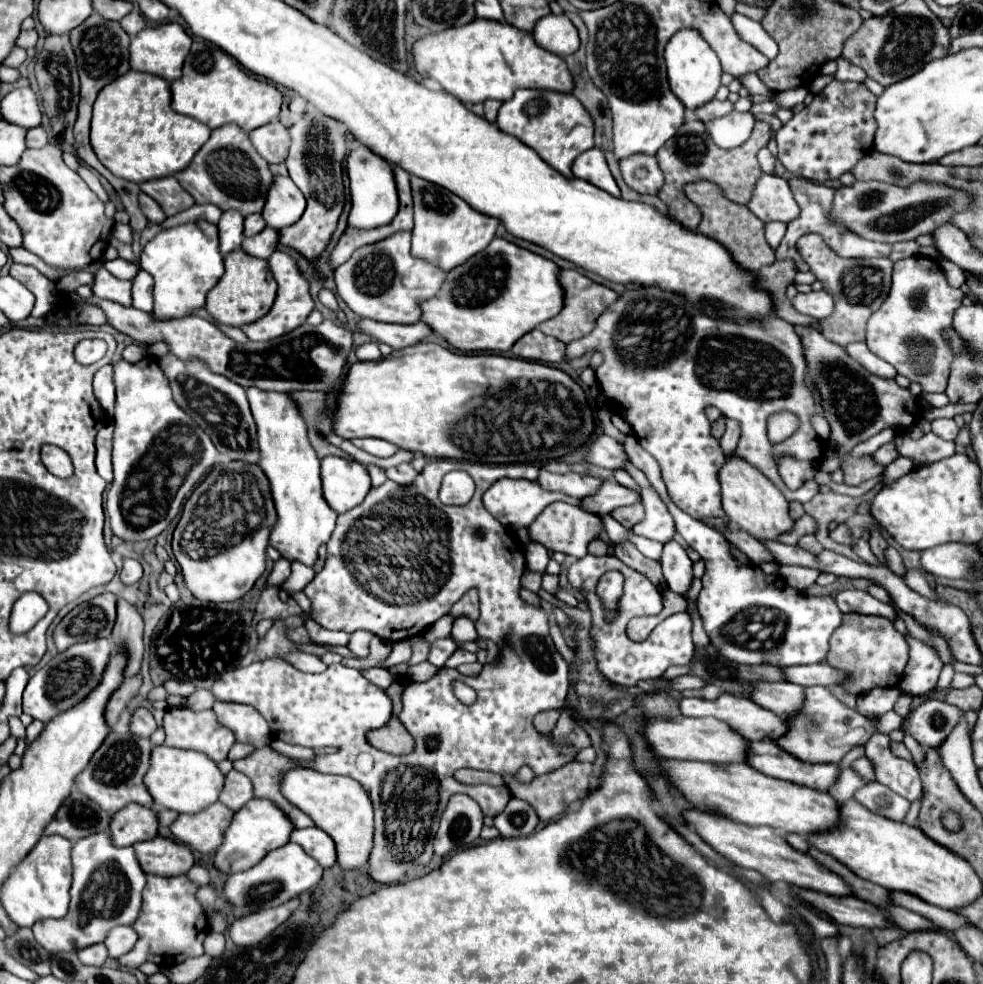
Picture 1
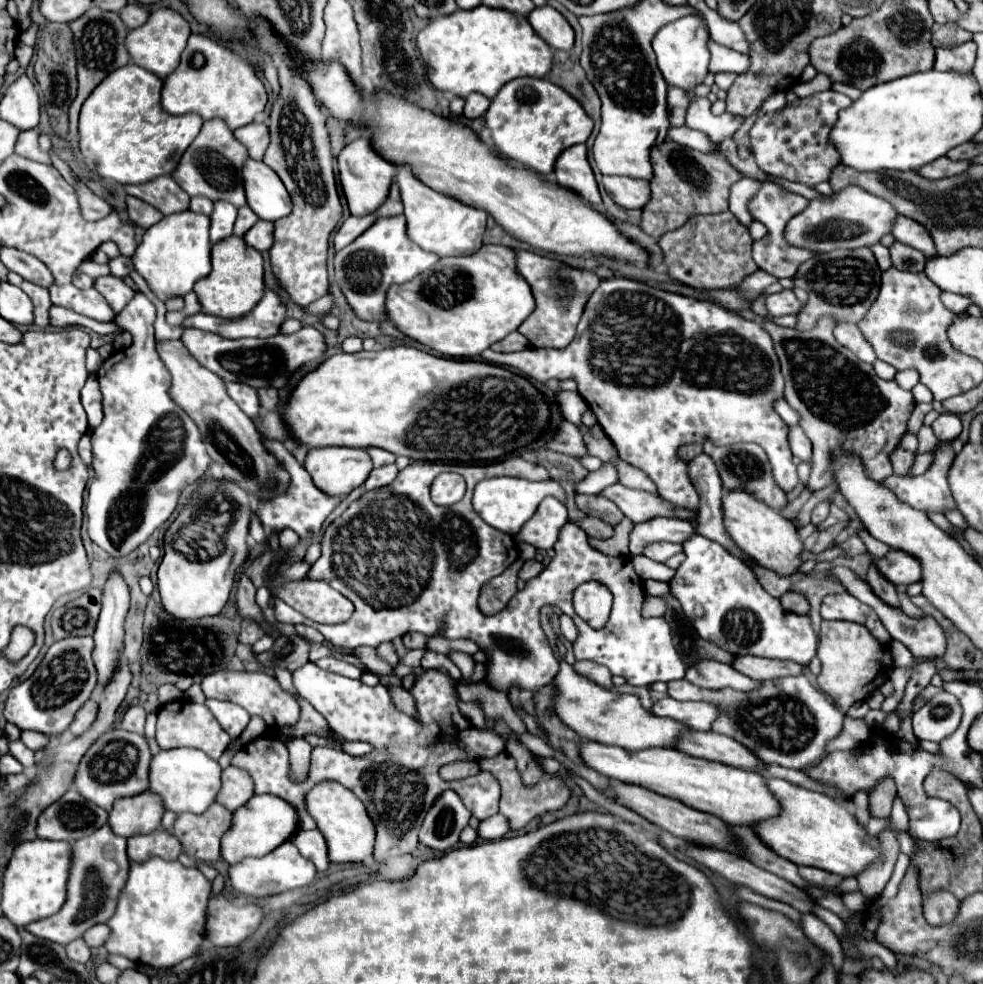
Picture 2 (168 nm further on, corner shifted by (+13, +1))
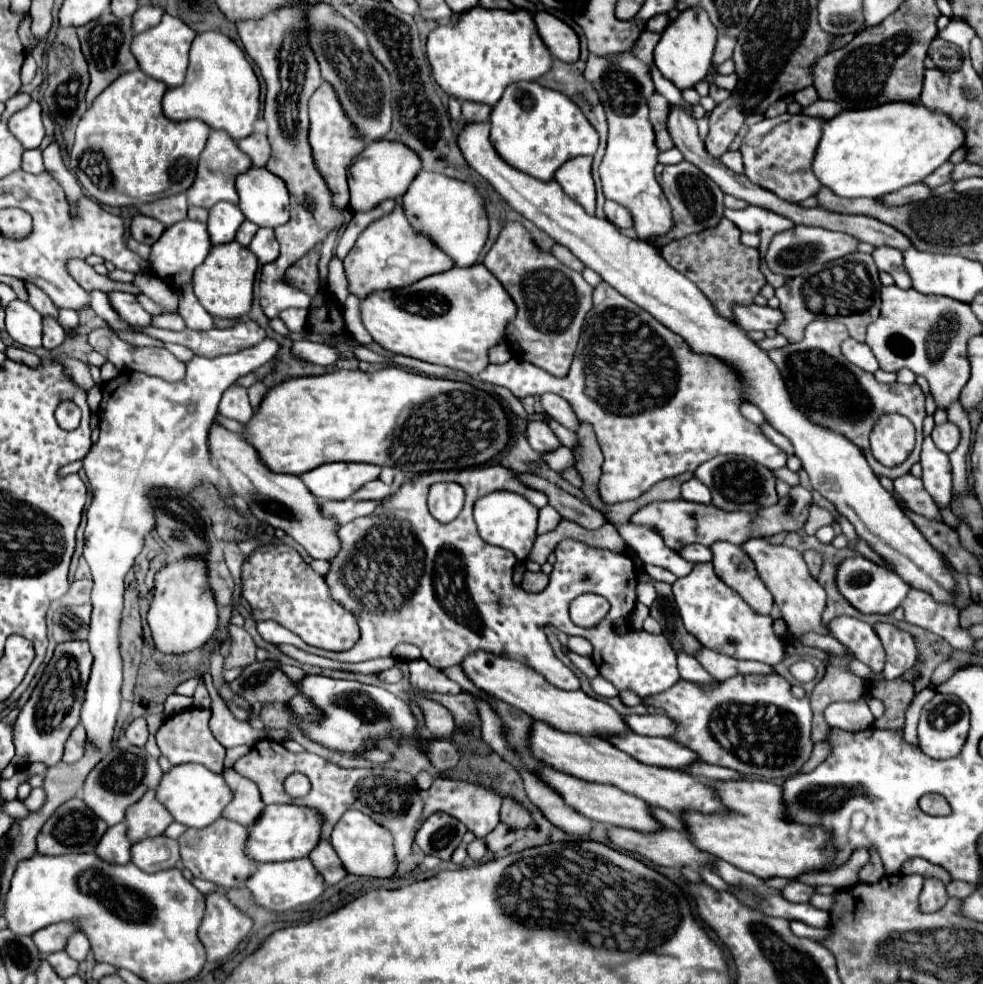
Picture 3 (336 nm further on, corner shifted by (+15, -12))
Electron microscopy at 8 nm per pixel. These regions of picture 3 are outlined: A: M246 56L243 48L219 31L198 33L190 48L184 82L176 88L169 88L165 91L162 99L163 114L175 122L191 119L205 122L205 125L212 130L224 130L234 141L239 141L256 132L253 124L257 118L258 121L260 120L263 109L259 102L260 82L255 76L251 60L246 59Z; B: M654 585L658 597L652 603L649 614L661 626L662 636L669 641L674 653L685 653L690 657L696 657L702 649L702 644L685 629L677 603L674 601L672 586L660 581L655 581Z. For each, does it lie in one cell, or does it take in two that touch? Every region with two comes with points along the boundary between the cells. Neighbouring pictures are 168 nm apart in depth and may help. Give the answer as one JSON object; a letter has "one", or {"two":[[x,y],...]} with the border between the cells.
{"A":"one","B":"one"}

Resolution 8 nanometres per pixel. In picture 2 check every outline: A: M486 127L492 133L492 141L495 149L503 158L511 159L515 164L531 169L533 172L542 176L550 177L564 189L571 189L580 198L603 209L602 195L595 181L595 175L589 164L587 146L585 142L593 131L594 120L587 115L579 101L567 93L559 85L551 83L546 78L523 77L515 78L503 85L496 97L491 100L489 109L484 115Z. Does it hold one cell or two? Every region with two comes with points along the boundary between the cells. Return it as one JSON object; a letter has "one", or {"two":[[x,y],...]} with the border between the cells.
{"A":{"two":[[584,143],[580,142],[569,146],[554,161],[550,177]]}}

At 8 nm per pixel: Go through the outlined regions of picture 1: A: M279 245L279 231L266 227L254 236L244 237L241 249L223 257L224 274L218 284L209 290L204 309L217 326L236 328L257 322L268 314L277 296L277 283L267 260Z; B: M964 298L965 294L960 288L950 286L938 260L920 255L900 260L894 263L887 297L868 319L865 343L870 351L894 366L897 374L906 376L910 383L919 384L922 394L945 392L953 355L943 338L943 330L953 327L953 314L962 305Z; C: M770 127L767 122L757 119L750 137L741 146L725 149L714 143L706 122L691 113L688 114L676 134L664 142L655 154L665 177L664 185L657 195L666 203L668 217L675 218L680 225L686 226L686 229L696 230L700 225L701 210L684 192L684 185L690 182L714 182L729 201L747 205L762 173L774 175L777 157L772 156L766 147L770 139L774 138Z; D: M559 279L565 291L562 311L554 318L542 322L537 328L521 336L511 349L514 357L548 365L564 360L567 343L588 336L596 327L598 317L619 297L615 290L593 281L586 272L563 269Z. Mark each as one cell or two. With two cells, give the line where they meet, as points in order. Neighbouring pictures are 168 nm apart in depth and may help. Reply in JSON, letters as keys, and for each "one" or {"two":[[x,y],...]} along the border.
{"A":{"two":[[241,248],[249,255],[266,260]]},"B":"one","C":{"two":[[765,147],[756,154],[758,165],[763,172]]},"D":{"two":[[537,328],[552,336],[566,343]]}}

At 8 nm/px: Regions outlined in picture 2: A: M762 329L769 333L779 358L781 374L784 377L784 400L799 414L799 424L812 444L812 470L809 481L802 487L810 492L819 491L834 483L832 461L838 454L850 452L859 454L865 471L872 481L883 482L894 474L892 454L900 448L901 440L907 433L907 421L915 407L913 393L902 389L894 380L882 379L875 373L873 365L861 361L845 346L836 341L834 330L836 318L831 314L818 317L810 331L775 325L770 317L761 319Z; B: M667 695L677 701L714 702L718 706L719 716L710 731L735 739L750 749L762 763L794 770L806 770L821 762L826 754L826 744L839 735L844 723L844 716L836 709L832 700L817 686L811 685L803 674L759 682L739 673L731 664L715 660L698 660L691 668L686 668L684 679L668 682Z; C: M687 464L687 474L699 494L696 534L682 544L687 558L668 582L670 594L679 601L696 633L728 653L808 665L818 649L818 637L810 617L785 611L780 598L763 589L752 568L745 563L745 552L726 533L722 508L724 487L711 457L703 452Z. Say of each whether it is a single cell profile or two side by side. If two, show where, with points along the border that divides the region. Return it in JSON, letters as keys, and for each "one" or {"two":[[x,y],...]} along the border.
{"A":"one","B":{"two":[[683,679],[703,688],[716,690],[731,687],[745,692],[752,691],[761,682]]},"C":{"two":[[696,534],[698,533],[710,540],[714,540],[744,563]]}}

